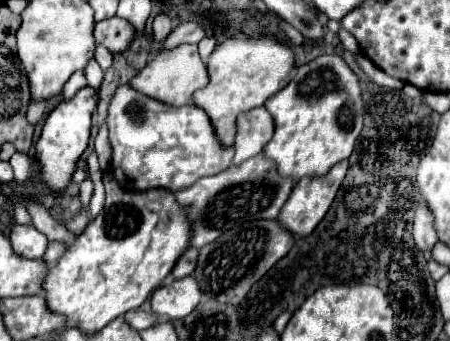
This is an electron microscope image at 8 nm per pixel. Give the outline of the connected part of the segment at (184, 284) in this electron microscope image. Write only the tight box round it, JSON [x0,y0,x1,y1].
[151,276,201,320]

